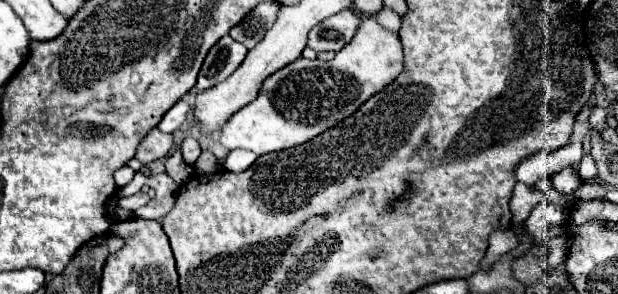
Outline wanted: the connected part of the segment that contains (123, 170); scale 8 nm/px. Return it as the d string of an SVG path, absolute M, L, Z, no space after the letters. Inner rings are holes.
M121 166L121 168L115 172L115 184L117 184L117 186L125 186L125 184L129 184L129 182L133 180L133 176L135 176L135 172L133 172L129 166Z

